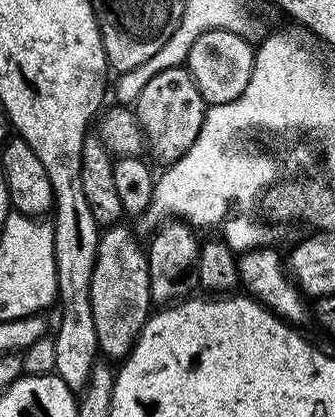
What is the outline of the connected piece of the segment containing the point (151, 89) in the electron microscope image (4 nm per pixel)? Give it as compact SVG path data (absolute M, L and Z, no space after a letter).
M184 66L166 68L166 72L158 72L142 88L136 98L134 109L144 129L147 149L163 164L176 162L186 152L190 152L190 144L198 140L198 132L202 132L206 103L202 92L198 92L198 84L194 84L191 72Z

